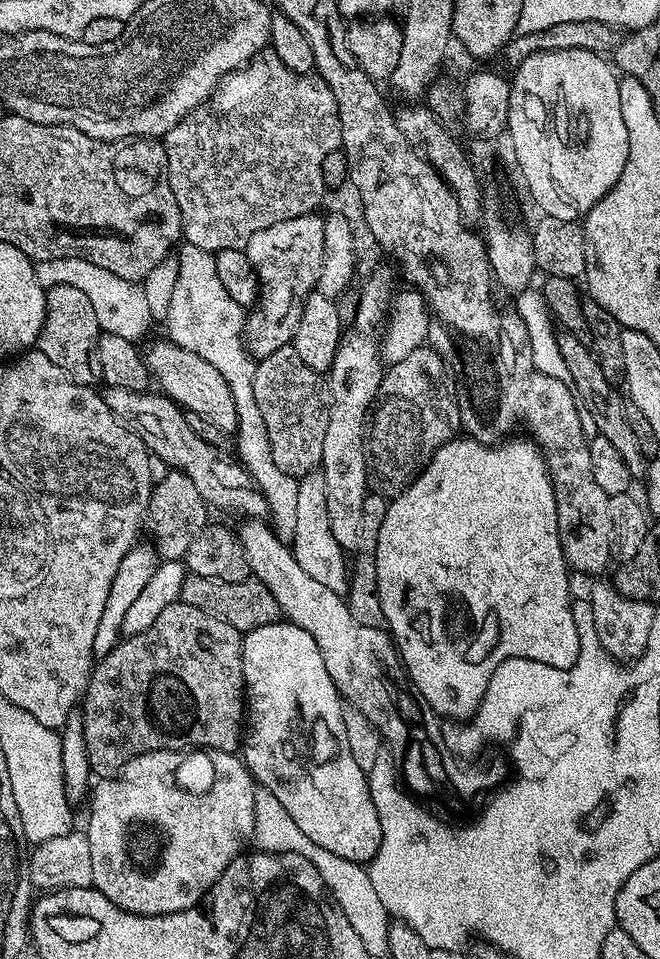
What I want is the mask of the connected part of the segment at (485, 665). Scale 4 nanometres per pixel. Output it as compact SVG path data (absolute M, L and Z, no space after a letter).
M455 438L447 440L430 458L430 462L420 471L420 475L402 492L391 497L386 514L382 518L382 530L378 530L378 546L376 547L376 569L378 570L378 598L382 602L382 614L387 631L392 631L396 639L396 648L400 651L399 663L404 665L407 679L413 688L420 693L437 716L459 722L467 722L478 710L482 698L486 694L486 686L490 686L490 678L502 662L510 658L530 658L547 661L548 628L568 628L568 660L569 665L577 662L580 639L576 626L576 615L572 612L574 595L568 589L568 559L564 557L562 542L558 534L558 506L554 498L554 486L548 473L544 456L531 438L525 440L505 439L495 446L479 444L471 438Z

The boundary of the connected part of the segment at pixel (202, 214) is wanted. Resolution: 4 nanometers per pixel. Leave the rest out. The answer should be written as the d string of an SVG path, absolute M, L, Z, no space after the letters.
M279 62L271 63L253 63L243 70L229 72L203 104L197 106L190 114L186 114L186 118L182 118L182 122L178 122L178 126L174 126L162 138L166 150L170 190L174 190L174 202L178 202L178 210L184 227L183 239L194 246L202 246L202 250L213 254L231 248L247 249L248 239L258 230L262 230L266 226L274 226L274 222L279 220L289 220L315 213L319 209L316 207L319 206L320 199L326 195L326 189L322 182L322 161L325 160L326 154L341 151L342 148L338 102L330 90L330 86L326 86L326 82L318 74L292 72Z

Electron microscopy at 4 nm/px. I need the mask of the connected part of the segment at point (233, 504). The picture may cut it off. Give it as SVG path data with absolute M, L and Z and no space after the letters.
M109 387L103 389L102 395L106 406L110 406L110 410L131 432L138 434L138 438L157 461L160 459L162 463L168 464L164 466L169 469L186 474L186 478L190 478L190 482L198 486L198 494L202 494L209 509L245 512L243 515L248 518L268 516L266 498L257 490L256 483L252 481L252 476L244 469L244 465L227 451L210 446L202 438L198 438L184 409L169 396L156 390L135 392Z

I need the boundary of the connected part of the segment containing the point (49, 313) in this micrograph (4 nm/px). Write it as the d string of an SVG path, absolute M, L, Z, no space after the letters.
M54 286L46 292L46 318L40 331L38 350L58 366L74 382L89 386L102 381L102 362L98 362L98 342L101 338L98 314L90 306L90 298L78 286Z

